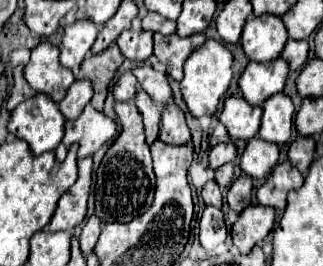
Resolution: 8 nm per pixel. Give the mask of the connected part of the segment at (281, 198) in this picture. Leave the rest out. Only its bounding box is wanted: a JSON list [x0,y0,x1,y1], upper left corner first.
[256,161,304,209]

